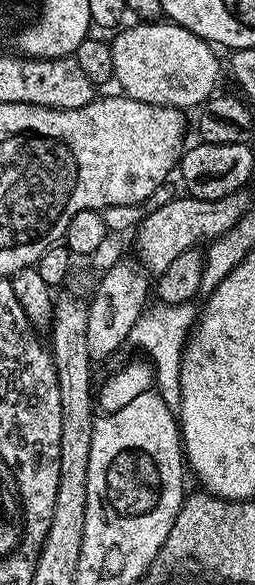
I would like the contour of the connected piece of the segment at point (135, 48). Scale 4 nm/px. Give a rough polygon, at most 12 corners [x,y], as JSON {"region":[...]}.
{"region":[[172,22],[111,40],[133,100],[190,110],[215,92],[214,49]]}

